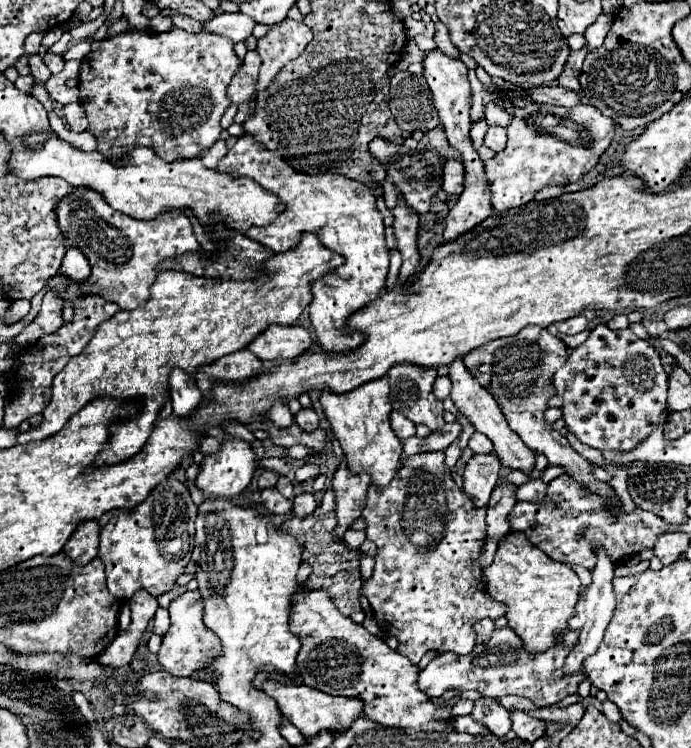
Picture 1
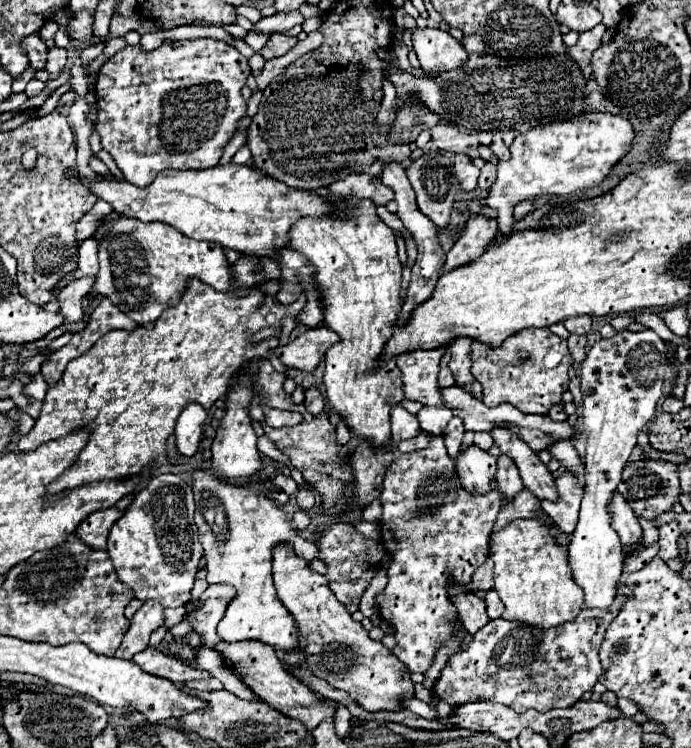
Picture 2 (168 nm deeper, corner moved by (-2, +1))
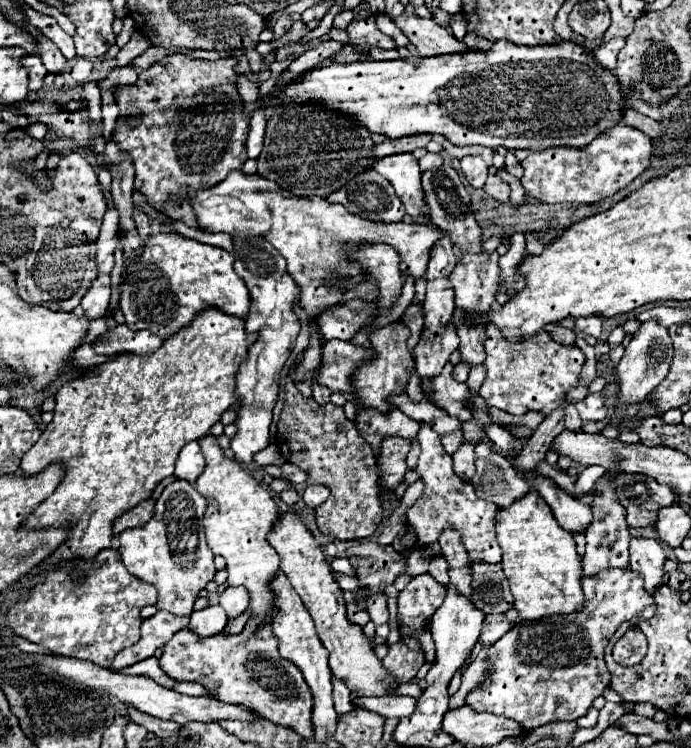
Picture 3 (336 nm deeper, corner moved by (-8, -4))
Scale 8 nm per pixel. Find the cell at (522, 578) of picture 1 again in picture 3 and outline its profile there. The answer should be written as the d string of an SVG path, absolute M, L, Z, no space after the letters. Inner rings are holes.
M530 489L528 495L514 501L512 507L498 509L496 535L498 535L498 543L504 551L502 567L510 581L510 589L514 595L514 607L518 609L522 619L540 619L544 615L554 615L554 613L572 613L578 605L582 605L582 601L584 601L584 593L582 593L582 585L580 585L582 563L576 553L574 537L568 535L568 531L564 531L560 525L556 525L556 519L552 515L548 503L534 489Z

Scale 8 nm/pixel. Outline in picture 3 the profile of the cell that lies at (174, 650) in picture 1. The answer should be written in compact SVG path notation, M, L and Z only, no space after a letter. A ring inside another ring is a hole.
M228 587L220 595L220 607L224 607L224 611L228 613L228 619L234 619L240 613L244 613L248 605L250 605L250 595L246 587Z

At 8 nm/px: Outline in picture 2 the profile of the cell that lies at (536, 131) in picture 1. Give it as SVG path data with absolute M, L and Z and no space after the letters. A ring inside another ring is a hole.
M584 112L570 120L554 120L518 134L510 146L510 160L498 162L496 182L486 198L486 204L498 212L500 234L510 230L514 206L526 198L570 194L580 188L598 186L610 168L630 150L632 140L634 128L626 118L602 112Z

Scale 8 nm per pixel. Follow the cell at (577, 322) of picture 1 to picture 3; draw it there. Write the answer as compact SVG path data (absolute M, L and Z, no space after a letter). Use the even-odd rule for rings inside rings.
M590 315L590 317L580 317L576 319L576 327L588 335L594 335L594 337L600 337L600 331L602 331L602 319L598 315Z

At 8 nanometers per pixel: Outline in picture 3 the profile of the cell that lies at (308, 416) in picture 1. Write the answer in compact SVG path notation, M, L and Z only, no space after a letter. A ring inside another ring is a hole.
M316 379L312 381L312 389L314 389L314 393L312 393L312 397L316 399L316 403L328 403L330 401L330 395L332 395L332 391L328 389L328 387L322 387Z

